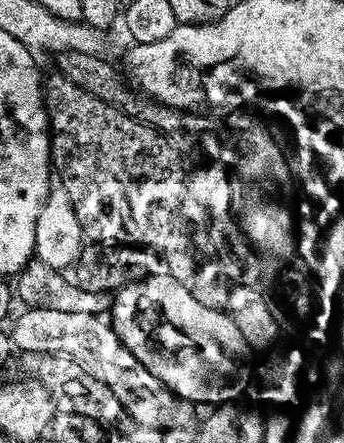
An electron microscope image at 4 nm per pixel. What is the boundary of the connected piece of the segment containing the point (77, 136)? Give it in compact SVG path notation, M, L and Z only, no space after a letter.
M52 72L49 78L47 75L42 89L52 139L52 168L58 184L70 196L85 239L92 244L159 247L177 221L180 201L186 198L186 169L179 152L172 147L175 145L165 134L90 96L90 92L78 88L59 72Z

